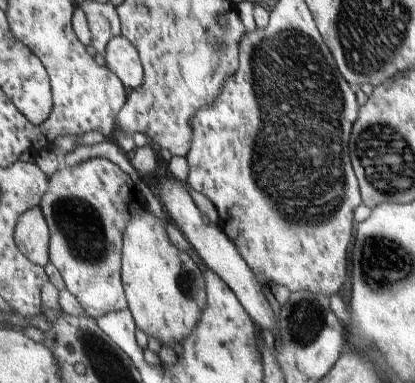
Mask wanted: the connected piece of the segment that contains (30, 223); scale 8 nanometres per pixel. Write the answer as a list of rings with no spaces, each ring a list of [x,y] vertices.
[[[41,206],[25,212],[16,226],[17,246],[29,260],[47,266],[50,257],[52,230]]]

